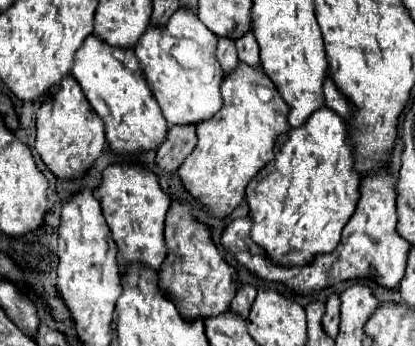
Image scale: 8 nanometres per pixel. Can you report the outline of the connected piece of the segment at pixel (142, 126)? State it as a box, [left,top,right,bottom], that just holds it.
[74,35,168,155]

